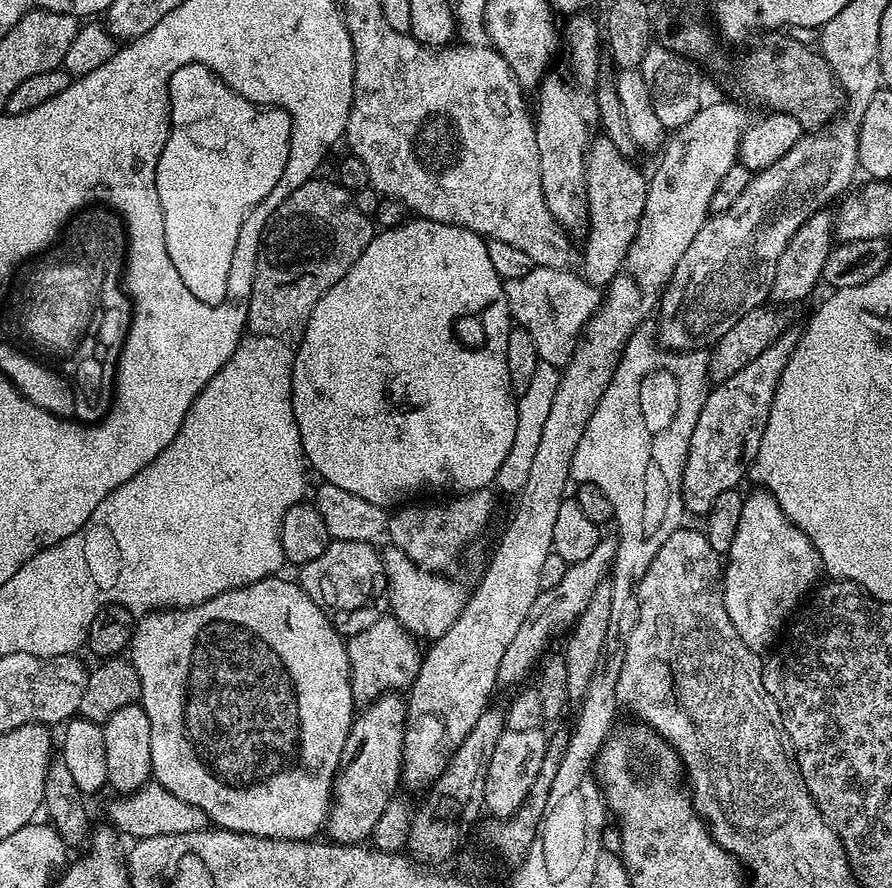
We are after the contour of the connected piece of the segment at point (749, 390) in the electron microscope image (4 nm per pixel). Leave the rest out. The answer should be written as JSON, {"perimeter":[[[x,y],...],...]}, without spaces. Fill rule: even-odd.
{"perimeter":[[[781,331],[762,354],[709,391],[702,411],[695,420],[687,462],[684,463],[682,496],[685,511],[689,515],[707,515],[718,494],[731,488],[739,489],[740,479],[747,472],[749,475],[756,463],[758,446],[762,446],[762,434],[770,418],[782,370],[786,370],[786,362],[790,362],[799,340],[799,331]]]}

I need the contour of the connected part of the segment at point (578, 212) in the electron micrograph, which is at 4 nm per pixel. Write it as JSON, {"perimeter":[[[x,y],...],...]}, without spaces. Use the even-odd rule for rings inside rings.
{"perimeter":[[[588,14],[569,15],[564,28],[568,61],[561,72],[545,75],[538,85],[540,101],[534,104],[534,123],[538,142],[538,170],[546,210],[569,237],[587,237],[588,150],[600,124],[600,104],[596,101],[596,79],[600,76],[602,28]]]}

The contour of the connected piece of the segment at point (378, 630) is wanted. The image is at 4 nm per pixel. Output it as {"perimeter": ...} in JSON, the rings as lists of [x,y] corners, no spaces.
{"perimeter":[[[391,614],[381,620],[373,619],[372,625],[361,627],[357,636],[347,641],[348,669],[352,675],[352,699],[357,705],[368,706],[381,696],[399,693],[399,688],[411,689],[420,672],[422,648],[416,645],[417,637],[407,631]]]}

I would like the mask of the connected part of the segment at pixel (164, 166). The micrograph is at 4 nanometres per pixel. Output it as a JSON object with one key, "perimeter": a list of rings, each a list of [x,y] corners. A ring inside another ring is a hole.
{"perimeter":[[[187,64],[174,74],[168,83],[170,127],[166,146],[156,167],[156,185],[162,214],[180,214],[180,228],[186,234],[184,222],[242,222],[246,207],[266,198],[274,184],[282,178],[288,161],[288,147],[292,141],[292,115],[285,108],[261,106],[250,102],[239,92],[229,88],[207,64]]]}

